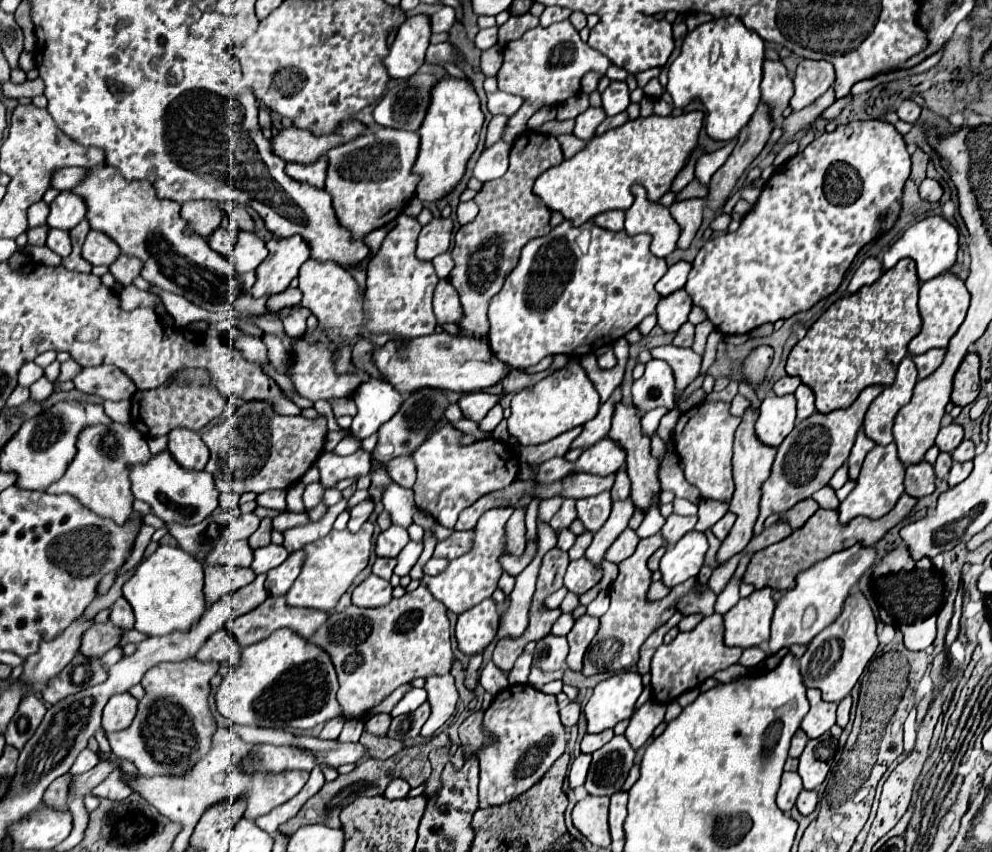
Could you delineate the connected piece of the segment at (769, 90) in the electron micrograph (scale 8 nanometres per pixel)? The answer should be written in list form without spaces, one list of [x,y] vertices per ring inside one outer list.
[[[764,61],[764,77],[762,77],[762,103],[772,109],[772,119],[778,123],[782,119],[782,111],[788,107],[790,97],[794,95],[792,79],[782,61]]]

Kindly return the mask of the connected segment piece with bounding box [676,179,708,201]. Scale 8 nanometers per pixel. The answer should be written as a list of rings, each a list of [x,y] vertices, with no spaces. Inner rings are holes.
[[[697,179],[690,182],[680,193],[676,195],[676,201],[682,201],[694,197],[704,198],[708,193],[708,187],[700,185]]]

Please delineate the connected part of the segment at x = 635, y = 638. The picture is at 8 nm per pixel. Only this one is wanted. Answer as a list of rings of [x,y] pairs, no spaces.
[[[656,533],[654,537],[642,539],[636,547],[636,551],[624,559],[618,569],[618,577],[612,581],[612,585],[608,587],[608,595],[610,595],[610,609],[600,617],[600,629],[596,633],[596,637],[592,639],[586,655],[584,655],[584,669],[582,673],[586,677],[596,675],[596,673],[608,673],[608,671],[624,671],[630,669],[638,663],[638,651],[642,647],[642,643],[658,629],[662,627],[672,615],[674,615],[674,605],[676,601],[696,583],[696,579],[690,579],[686,583],[682,583],[680,587],[674,587],[668,597],[664,597],[662,601],[646,601],[646,591],[650,587],[650,569],[646,565],[650,553],[654,553],[658,547],[662,547],[662,535]]]

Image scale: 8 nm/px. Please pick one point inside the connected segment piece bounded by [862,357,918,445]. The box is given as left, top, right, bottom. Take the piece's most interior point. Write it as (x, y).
(877, 426)

